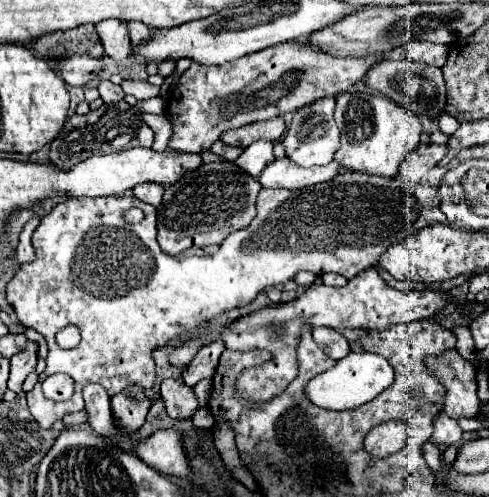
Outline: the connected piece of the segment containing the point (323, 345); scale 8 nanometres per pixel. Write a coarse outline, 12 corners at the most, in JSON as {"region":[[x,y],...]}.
{"region":[[315,328],[313,340],[333,360],[349,354],[333,328]]}

